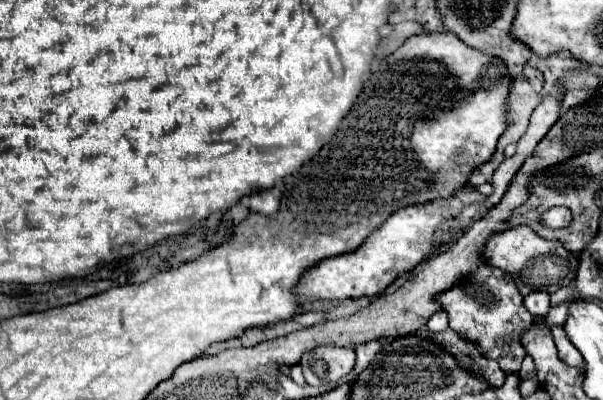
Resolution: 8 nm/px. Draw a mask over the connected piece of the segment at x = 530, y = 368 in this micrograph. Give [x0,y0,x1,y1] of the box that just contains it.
[518,354,540,384]

